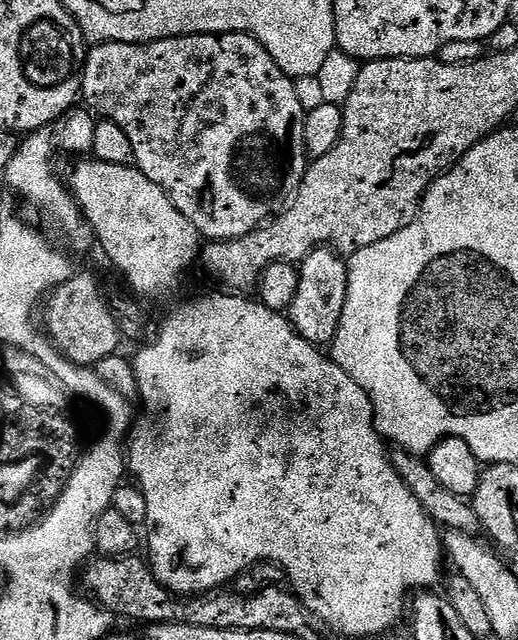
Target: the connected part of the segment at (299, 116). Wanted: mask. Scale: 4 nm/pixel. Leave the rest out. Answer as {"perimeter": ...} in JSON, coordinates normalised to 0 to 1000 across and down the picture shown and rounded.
{"perimeter":[[[380,52],[369,58],[326,58],[315,64],[284,64],[280,70],[257,70],[255,67],[232,67],[230,64],[183,69],[166,86],[166,103],[158,113],[158,144],[154,152],[166,170],[180,173],[191,184],[224,192],[224,198],[234,198],[247,209],[247,217],[255,222],[255,236],[259,238],[259,258],[280,277],[293,280],[293,286],[301,286],[301,292],[309,292],[309,298],[317,298],[317,305],[324,305],[324,311],[332,311],[340,330],[347,330],[347,336],[355,336],[355,342],[363,342],[363,348],[371,348],[380,355],[384,366],[400,378],[446,377],[458,370],[479,367],[488,358],[498,358],[504,352],[515,350],[515,347],[556,325],[560,316],[566,314],[579,298],[585,280],[591,278],[595,247],[591,242],[591,225],[587,223],[587,192],[591,191],[593,173],[587,167],[579,167],[579,153],[571,150],[571,136],[564,122],[548,111],[541,111],[533,92],[525,92],[525,86],[517,86],[514,75],[494,59],[481,58],[477,52]]]}

